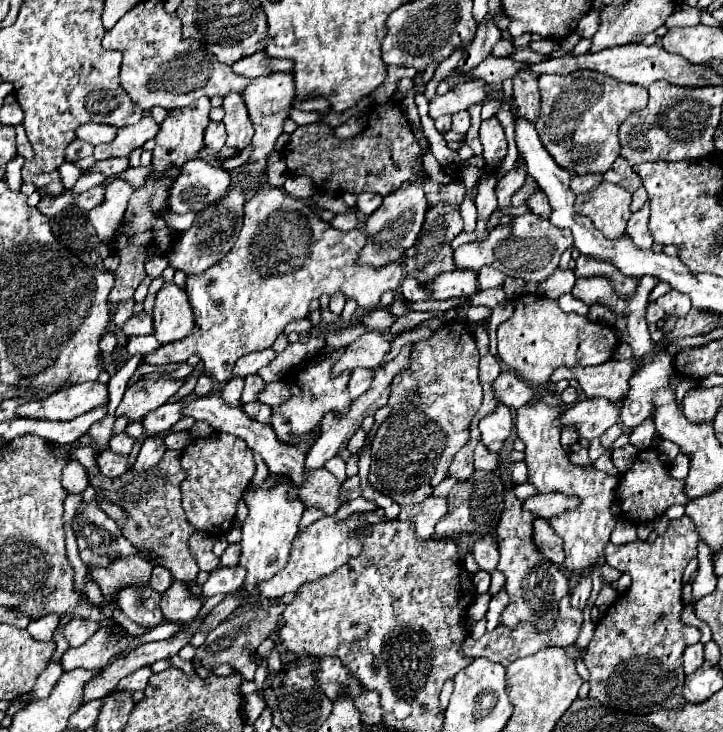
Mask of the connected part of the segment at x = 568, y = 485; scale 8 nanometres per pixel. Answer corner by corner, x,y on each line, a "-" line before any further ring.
552,390
538,392
536,402
526,404
518,408
516,414
516,432
518,438
526,446
526,466
528,466
528,482
536,486
538,492
554,492
576,496
580,504
572,510
566,510
558,516
552,516
550,526
552,530
564,540
564,568
570,574
582,576
600,556
604,556
604,544
610,542
610,534
618,522
618,518
612,514
614,504
614,490
618,486
618,476
596,470
594,466
578,466
568,460
568,452
560,444
560,432
558,432
558,408
560,400

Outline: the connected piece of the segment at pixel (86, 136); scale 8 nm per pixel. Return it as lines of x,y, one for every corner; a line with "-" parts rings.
84,124
76,130
76,136
84,142
90,144
102,144
102,142
112,142
116,138
118,128
116,126
108,126
108,124

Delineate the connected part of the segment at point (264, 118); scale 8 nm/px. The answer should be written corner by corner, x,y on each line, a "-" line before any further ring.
272,72
268,76
260,76
260,78
254,78
246,88
244,88
244,104
248,106
248,114
250,114
250,120
256,128
256,134
252,138
252,152
250,152
250,158
246,162
246,168
250,172
252,178
260,178
266,170
266,164
268,164
268,156
270,152
274,150
274,144
278,140
278,136
282,134
282,124
284,124
284,118
288,118
288,112
292,108
292,102
294,102
294,78
290,72

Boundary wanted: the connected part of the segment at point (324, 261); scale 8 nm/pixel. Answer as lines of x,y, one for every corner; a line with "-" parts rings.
264,184
244,204
244,224
236,246
218,266
186,278
186,294
196,318
194,332
178,342
162,344
144,360
148,364
168,364
186,362
198,354
214,380
228,382
238,358
270,348
284,326
304,318
310,302
320,296
340,292
346,300
356,300
362,310
374,310
384,292
398,290
404,280
404,268
390,264
376,270
354,264
364,244
366,234
362,230
336,230
304,200

